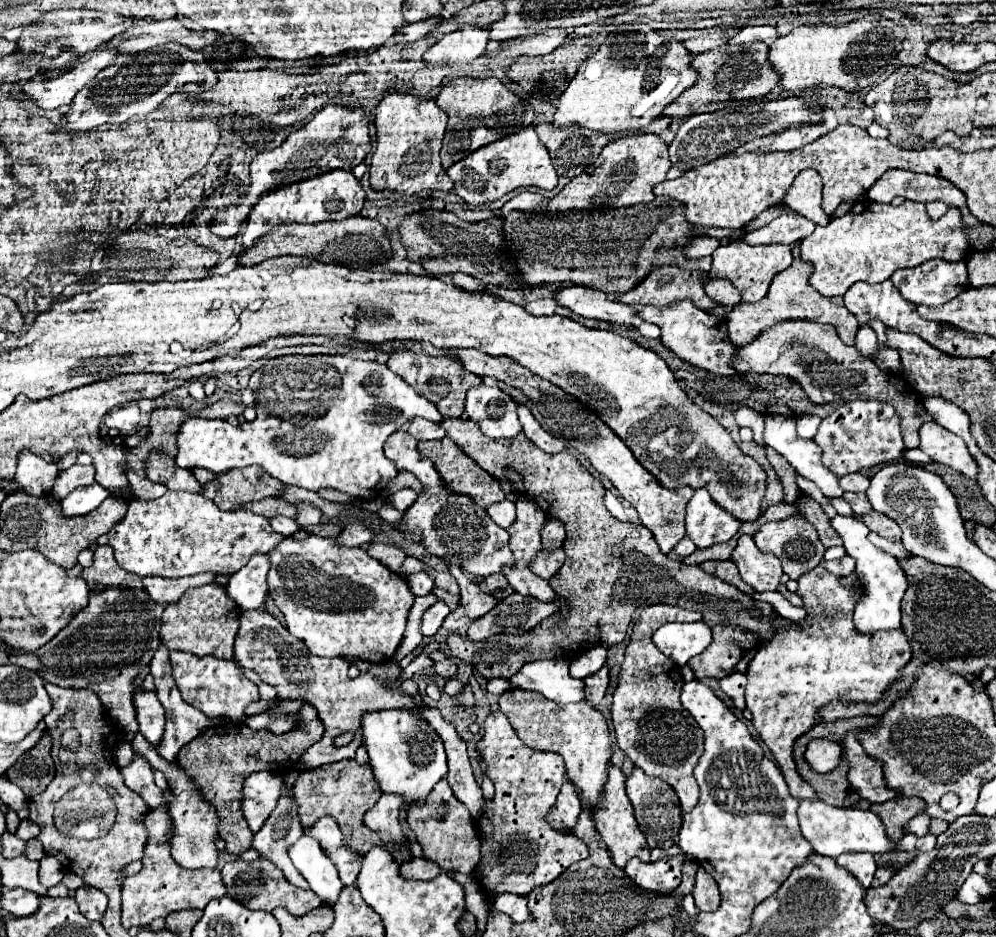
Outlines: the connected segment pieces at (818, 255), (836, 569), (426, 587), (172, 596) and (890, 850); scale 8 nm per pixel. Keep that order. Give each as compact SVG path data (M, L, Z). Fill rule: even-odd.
M868 198L856 202L852 210L840 218L832 218L826 226L802 238L800 254L814 264L810 284L822 296L844 296L844 292L858 280L878 284L888 280L898 268L918 266L932 258L964 260L970 254L970 244L964 234L960 212L950 208L940 220L930 220L924 204L906 200L900 206L870 202Z
M844 556L840 560L832 560L832 562L824 562L824 568L834 574L834 576L848 576L854 572L854 558L850 556Z
M426 574L408 576L408 584L416 596L424 596L424 594L430 594L434 590L434 580Z
M211 572L200 573L193 576L186 576L179 579L164 581L162 578L142 578L143 586L156 602L178 602L178 598L189 588L205 585L214 580Z
M798 800L798 820L800 820L800 828L804 838L810 842L810 846L826 856L838 858L842 854L860 854L860 852L868 852L868 854L922 854L922 852L930 852L936 846L936 836L926 834L926 836L916 836L916 834L904 834L902 840L894 842L888 834L886 828L882 824L882 820L870 812L870 810L856 810L856 808L838 808L838 806L830 806L822 800Z

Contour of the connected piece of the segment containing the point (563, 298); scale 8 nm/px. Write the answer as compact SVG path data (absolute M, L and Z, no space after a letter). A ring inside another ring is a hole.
M562 286L554 292L554 298L560 306L570 308L578 316L598 318L620 326L634 326L634 316L638 312L638 308L634 310L628 304L616 302L606 292L598 292L586 286Z

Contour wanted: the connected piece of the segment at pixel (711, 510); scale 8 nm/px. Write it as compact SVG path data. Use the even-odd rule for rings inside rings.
M698 488L686 506L686 534L698 548L728 542L740 524L710 498L706 488Z

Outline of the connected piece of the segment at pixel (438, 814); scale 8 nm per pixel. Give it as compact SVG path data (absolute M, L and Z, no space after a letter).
M446 780L438 782L434 790L430 790L426 802L414 802L408 806L408 824L414 830L420 846L424 848L424 858L436 862L446 872L462 872L472 874L480 858L480 842L478 842L478 828L472 824L466 806L462 806Z

